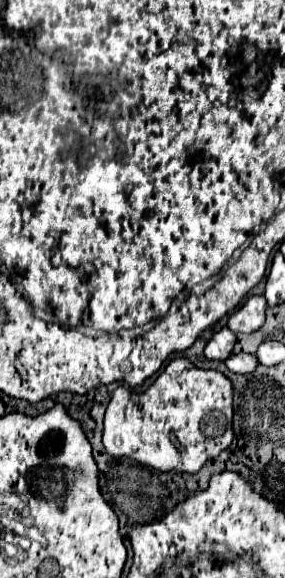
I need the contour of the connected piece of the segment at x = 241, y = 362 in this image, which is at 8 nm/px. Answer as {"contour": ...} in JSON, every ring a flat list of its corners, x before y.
{"contour":[[248,353,232,355,232,357,228,357,224,363,226,363,228,371,238,373,238,375,248,375,248,373,252,373,254,367,258,365,258,363,256,363,256,357,254,357,254,355,248,355]]}

